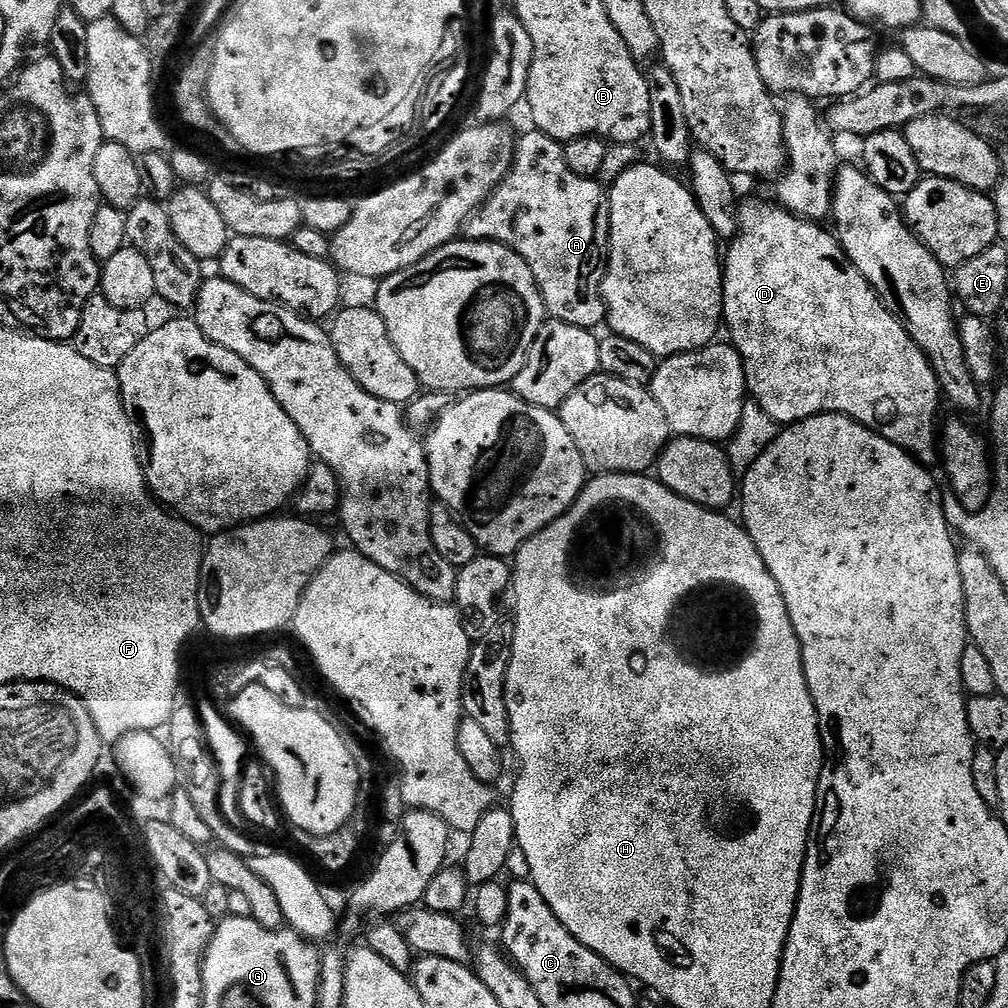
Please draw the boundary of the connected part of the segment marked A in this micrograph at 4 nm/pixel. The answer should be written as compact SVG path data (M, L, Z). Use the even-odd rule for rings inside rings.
M531 130L523 137L522 135L516 141L516 153L512 159L512 169L506 174L506 178L492 192L491 198L486 201L482 207L477 208L471 216L468 217L462 229L463 235L470 240L490 240L498 244L504 244L512 252L518 255L530 266L534 274L536 284L540 287L540 293L544 299L544 307L547 315L553 320L561 320L570 326L587 328L589 330L599 329L599 324L603 325L606 320L606 309L604 306L604 270L608 267L608 227L610 226L610 214L608 213L608 193L605 185L600 185L599 179L590 176L579 176L566 166L564 161L564 144L547 136L545 132Z

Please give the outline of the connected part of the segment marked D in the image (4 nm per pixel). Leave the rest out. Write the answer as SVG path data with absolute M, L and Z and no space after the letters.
M748 200L739 205L740 229L736 232L735 238L727 245L726 255L722 260L724 269L724 319L726 332L730 337L732 347L738 350L738 354L744 363L744 373L748 383L748 391L751 399L778 426L797 424L811 416L820 416L823 412L838 412L841 416L849 416L857 420L862 426L866 426L872 432L877 432L882 438L894 442L894 446L904 448L911 456L916 457L921 464L932 466L938 460L938 424L936 428L936 411L942 404L942 393L935 370L932 369L932 361L926 353L916 345L914 338L902 326L902 322L896 317L887 306L880 301L880 295L872 289L870 282L862 278L858 266L850 262L850 258L844 253L840 241L836 239L831 231L828 232L819 223L803 220L792 212L787 212L775 202L767 204L764 200Z

